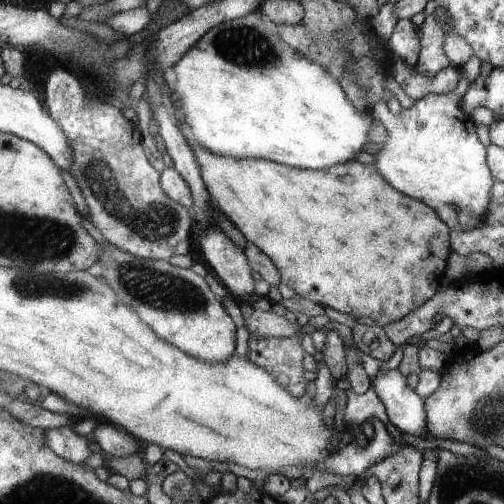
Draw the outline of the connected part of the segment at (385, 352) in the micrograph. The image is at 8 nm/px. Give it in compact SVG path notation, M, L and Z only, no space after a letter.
M358 323L352 331L353 342L360 351L368 356L386 362L397 352L394 343L378 323L368 325Z

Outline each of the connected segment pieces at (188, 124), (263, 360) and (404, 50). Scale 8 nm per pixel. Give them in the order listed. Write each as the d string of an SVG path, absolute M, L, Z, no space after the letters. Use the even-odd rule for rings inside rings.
M258 10L214 26L173 67L181 130L187 140L202 143L215 153L237 159L270 158L274 163L288 166L328 170L354 160L364 152L370 140L368 130L374 122L372 114L360 112L338 78L291 47L279 35L276 26L266 26Z
M250 336L248 339L248 358L258 366L265 368L274 378L290 391L294 396L302 396L304 394L306 382L304 378L304 356L306 351L302 347L299 336L295 337L257 337Z
M399 18L388 40L388 46L395 56L414 67L421 49L418 28L410 19Z

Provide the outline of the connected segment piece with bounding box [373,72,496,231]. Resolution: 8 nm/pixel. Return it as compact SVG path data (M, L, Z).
M459 72L460 82L457 87L445 95L427 94L417 100L414 106L403 109L398 116L394 116L386 103L378 103L373 109L381 119L385 119L387 138L383 148L376 156L374 165L392 186L398 186L402 194L410 194L410 198L418 199L433 207L437 214L455 231L469 231L477 229L487 218L493 186L496 182L494 174L486 162L486 148L474 132L474 124L462 112L461 98L468 92L470 83Z

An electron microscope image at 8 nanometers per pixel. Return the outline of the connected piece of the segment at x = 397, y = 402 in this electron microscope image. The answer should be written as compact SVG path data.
M380 369L370 382L372 390L387 410L389 426L395 432L406 432L422 438L417 432L420 428L427 428L425 400L408 386L406 376L398 369Z

